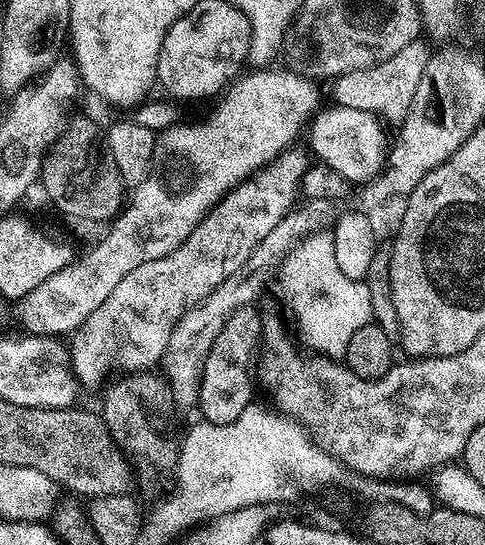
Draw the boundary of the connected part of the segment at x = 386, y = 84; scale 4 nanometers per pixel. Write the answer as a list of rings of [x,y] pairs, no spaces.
[[[422,41],[410,42],[405,48],[401,48],[397,55],[391,56],[389,60],[369,69],[358,69],[356,72],[346,73],[332,81],[331,100],[334,105],[345,108],[352,108],[358,111],[365,111],[374,114],[384,123],[391,123],[393,126],[402,125],[406,118],[419,82],[427,72],[425,67],[425,48]]]

